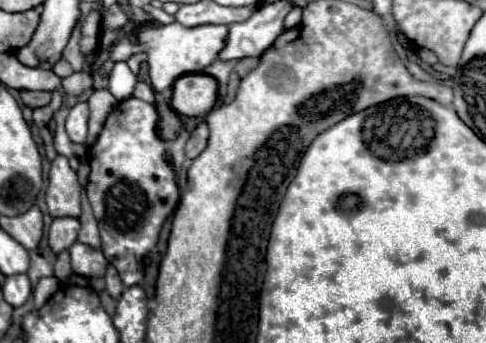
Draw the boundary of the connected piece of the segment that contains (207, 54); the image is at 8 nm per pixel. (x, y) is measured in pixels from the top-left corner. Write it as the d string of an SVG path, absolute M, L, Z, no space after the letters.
M171 22L167 26L151 26L143 24L137 30L137 46L139 52L147 52L147 64L149 64L149 76L151 86L157 92L163 92L175 84L179 76L185 74L197 74L205 66L213 64L219 56L219 52L225 48L229 28L223 24L203 24L195 28L185 28L179 22Z

